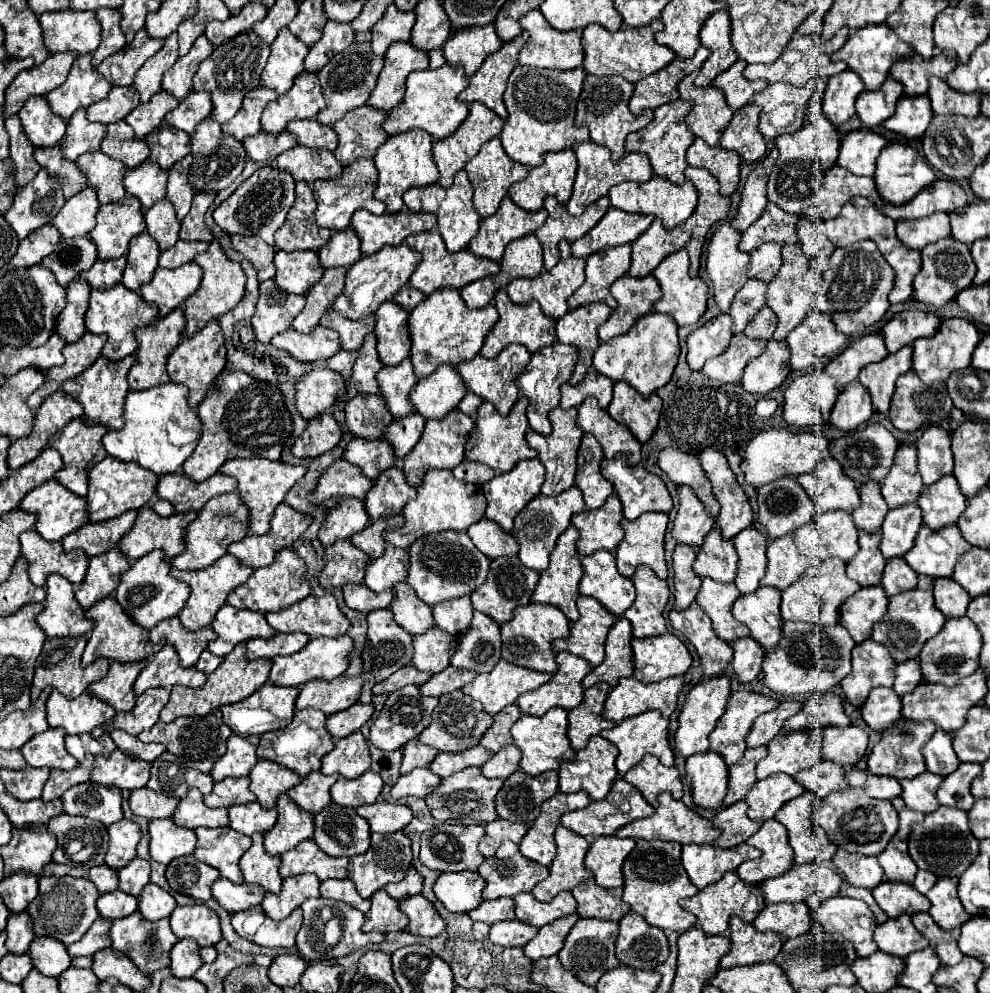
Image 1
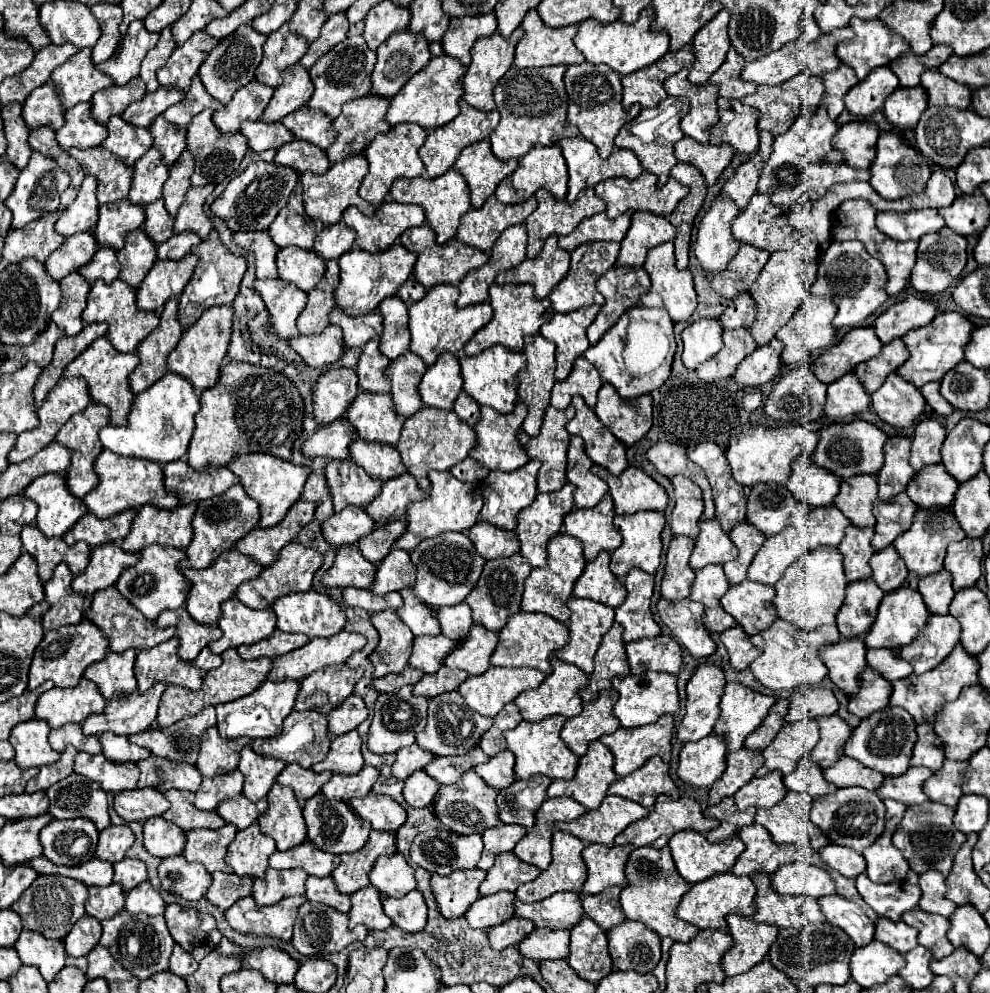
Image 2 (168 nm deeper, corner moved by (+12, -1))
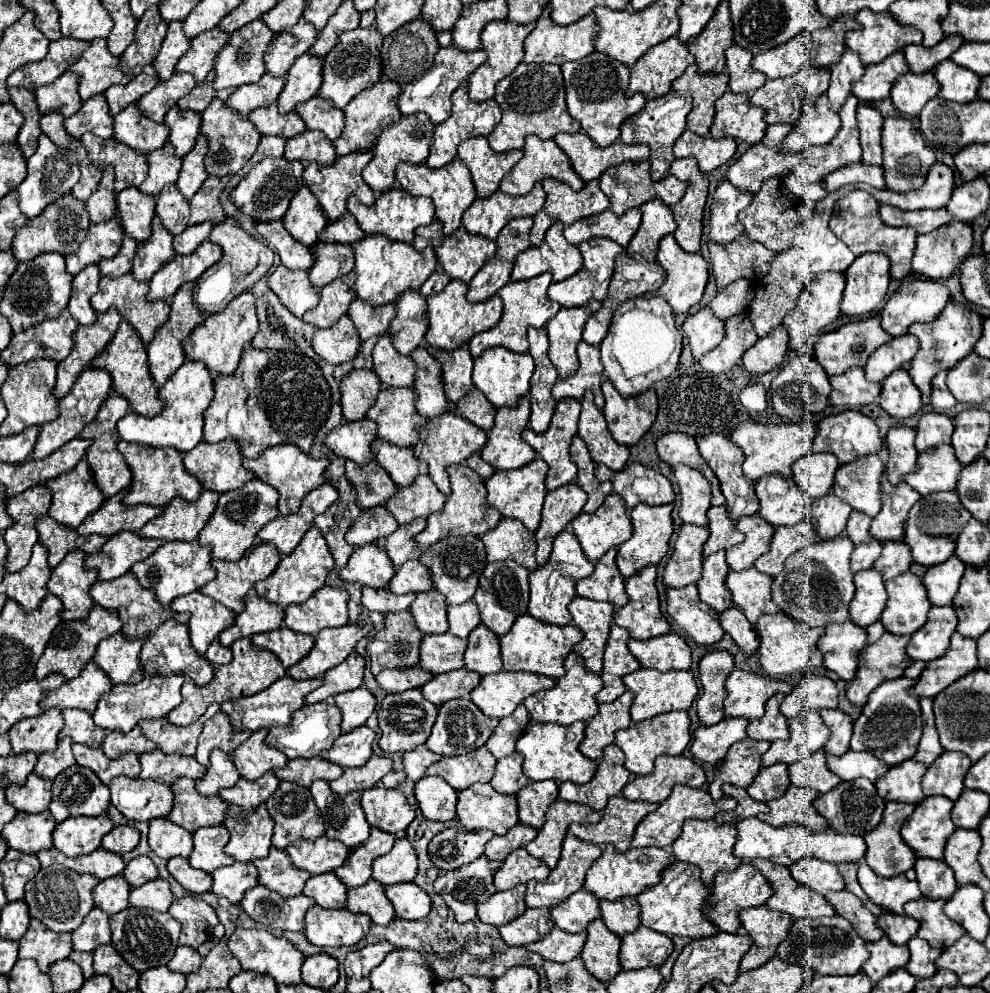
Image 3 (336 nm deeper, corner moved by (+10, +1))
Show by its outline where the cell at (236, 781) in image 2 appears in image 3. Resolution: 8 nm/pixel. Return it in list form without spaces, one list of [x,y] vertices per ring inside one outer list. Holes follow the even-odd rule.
[[[216,748],[210,754],[210,766],[208,766],[204,778],[196,780],[196,790],[202,796],[214,796],[222,788],[232,788],[238,780],[240,780],[240,774],[238,774],[230,754]]]

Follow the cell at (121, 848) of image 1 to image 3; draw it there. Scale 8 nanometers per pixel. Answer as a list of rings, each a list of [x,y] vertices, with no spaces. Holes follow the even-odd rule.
[[[114,826],[108,836],[102,840],[102,848],[116,852],[116,854],[126,854],[136,848],[140,842],[140,832],[134,826]]]

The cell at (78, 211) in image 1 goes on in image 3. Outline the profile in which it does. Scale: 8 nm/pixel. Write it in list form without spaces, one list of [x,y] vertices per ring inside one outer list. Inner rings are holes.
[[[104,168],[98,190],[86,202],[92,224],[104,222],[116,214],[116,192],[114,192],[114,172],[112,168]]]

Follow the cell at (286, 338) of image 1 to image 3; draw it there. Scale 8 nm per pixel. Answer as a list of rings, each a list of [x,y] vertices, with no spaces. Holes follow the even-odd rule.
[[[348,316],[336,322],[328,330],[318,330],[314,336],[314,350],[330,364],[342,364],[356,358],[360,350],[360,336],[356,336],[356,328]]]

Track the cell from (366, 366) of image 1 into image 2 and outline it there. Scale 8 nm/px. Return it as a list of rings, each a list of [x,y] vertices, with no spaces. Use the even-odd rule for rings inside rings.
[[[380,338],[370,340],[358,360],[358,388],[364,392],[390,392],[390,384],[384,378],[384,370],[390,364],[380,352],[378,352],[378,342]]]

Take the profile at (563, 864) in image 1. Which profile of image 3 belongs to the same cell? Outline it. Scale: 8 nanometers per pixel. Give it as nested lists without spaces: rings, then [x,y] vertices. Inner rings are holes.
[[[568,834],[564,844],[562,844],[562,858],[558,862],[558,866],[550,872],[550,876],[546,878],[546,882],[530,882],[528,890],[526,890],[526,904],[528,908],[554,908],[558,904],[562,904],[568,896],[572,896],[574,892],[578,892],[584,886],[584,878],[588,868],[600,858],[602,848],[590,842],[582,842],[576,836]]]

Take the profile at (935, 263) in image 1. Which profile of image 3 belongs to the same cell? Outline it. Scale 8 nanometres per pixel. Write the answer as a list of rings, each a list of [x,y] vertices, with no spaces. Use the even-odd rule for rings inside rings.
[[[954,220],[934,232],[918,234],[912,268],[932,280],[948,278],[970,256],[970,250],[972,226]]]

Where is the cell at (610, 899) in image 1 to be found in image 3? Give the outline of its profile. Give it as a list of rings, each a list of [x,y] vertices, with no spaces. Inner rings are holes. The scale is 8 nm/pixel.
[[[622,898],[616,902],[602,900],[600,912],[604,924],[618,936],[630,934],[640,926],[640,906],[636,898]]]

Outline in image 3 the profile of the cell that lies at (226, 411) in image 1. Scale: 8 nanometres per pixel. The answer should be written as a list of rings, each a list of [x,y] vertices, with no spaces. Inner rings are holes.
[[[246,346],[232,376],[214,376],[214,392],[204,414],[204,440],[214,444],[234,438],[240,442],[246,458],[256,458],[278,444],[294,444],[310,452],[314,436],[330,412],[330,386],[320,366],[314,358],[296,352]]]

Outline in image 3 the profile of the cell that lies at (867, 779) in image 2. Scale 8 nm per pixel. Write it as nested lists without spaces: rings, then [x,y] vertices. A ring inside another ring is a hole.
[[[846,752],[844,756],[826,756],[828,768],[842,780],[868,778],[870,782],[886,774],[888,766],[882,760],[876,760],[870,752]]]

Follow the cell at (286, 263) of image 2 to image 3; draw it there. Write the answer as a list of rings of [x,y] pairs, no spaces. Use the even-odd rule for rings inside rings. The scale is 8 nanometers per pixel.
[[[316,244],[314,256],[316,262],[308,274],[312,286],[316,288],[324,288],[354,268],[354,252],[350,244]]]

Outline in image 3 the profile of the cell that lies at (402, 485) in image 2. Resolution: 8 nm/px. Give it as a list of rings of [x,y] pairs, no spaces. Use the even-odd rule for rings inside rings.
[[[420,476],[414,484],[400,488],[386,504],[400,524],[410,524],[416,518],[426,518],[444,508],[446,496],[432,484],[428,476]]]

